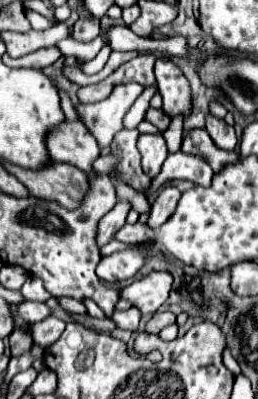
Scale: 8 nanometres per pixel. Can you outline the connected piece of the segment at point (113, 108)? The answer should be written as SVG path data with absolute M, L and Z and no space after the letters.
M117 84L107 100L79 104L79 120L89 128L101 148L109 146L115 134L123 130L123 118L141 92L141 84Z

